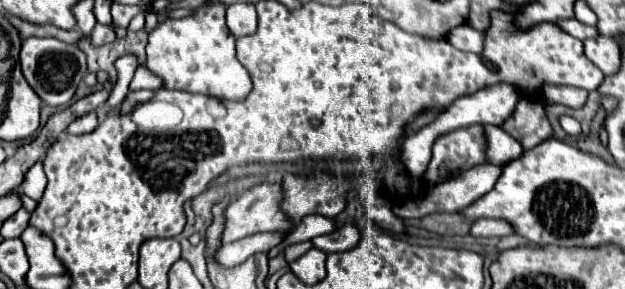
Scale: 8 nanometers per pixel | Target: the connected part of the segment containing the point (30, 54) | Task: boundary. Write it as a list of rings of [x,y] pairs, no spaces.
[[[25,38],[21,44],[21,70],[43,102],[49,106],[63,106],[73,98],[77,84],[87,72],[87,58],[79,46],[69,46],[57,38]]]

